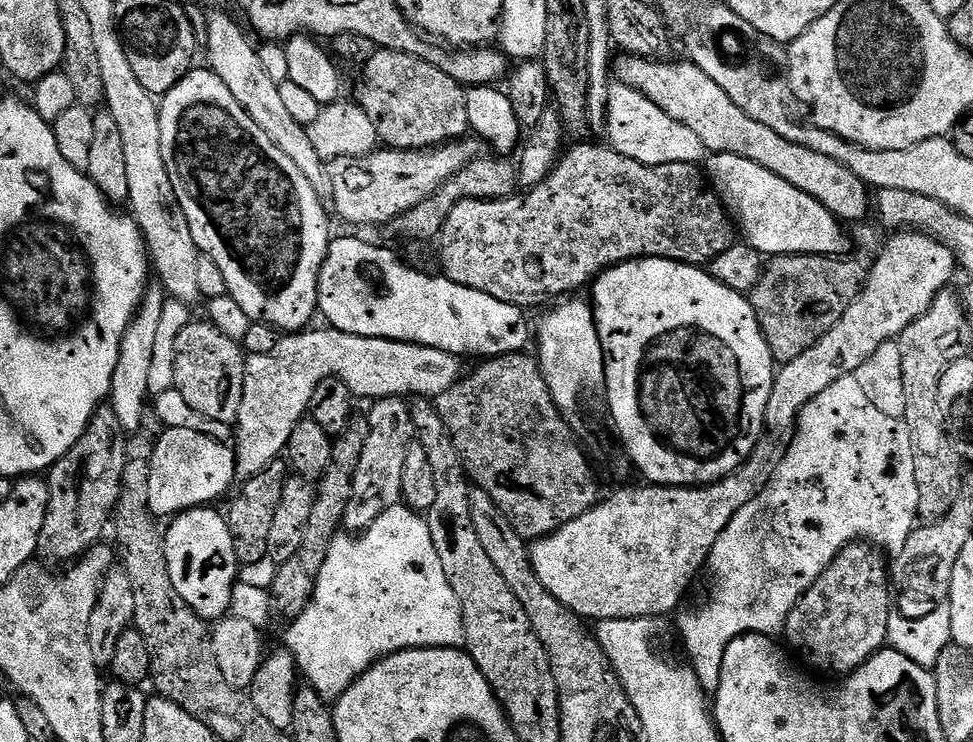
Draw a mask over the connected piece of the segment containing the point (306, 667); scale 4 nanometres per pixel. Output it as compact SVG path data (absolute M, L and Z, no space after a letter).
M397 506L386 510L381 514L369 528L363 529L360 536L355 540L355 535L344 534L337 535L331 546L328 547L328 553L320 566L320 573L316 579L316 589L312 592L312 599L304 607L304 611L291 621L288 628L288 641L286 647L296 660L297 669L302 673L307 683L314 689L318 695L324 697L325 701L335 701L349 686L356 681L365 670L371 668L377 660L382 660L394 652L405 652L408 648L460 648L464 643L464 617L460 611L460 604L456 600L454 590L442 570L442 562L438 562L438 554L434 550L434 542L430 538L428 521L423 515L417 514L413 509L407 506Z

